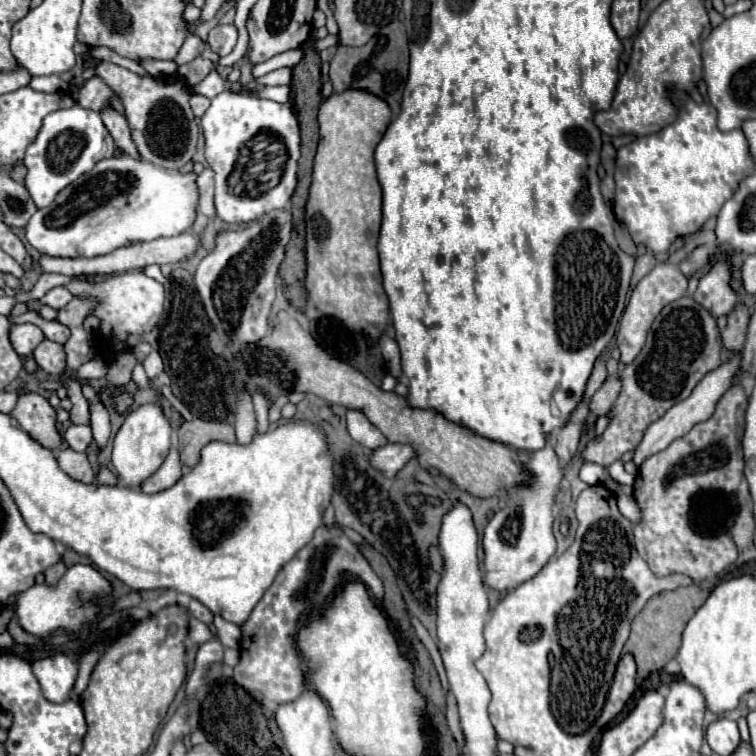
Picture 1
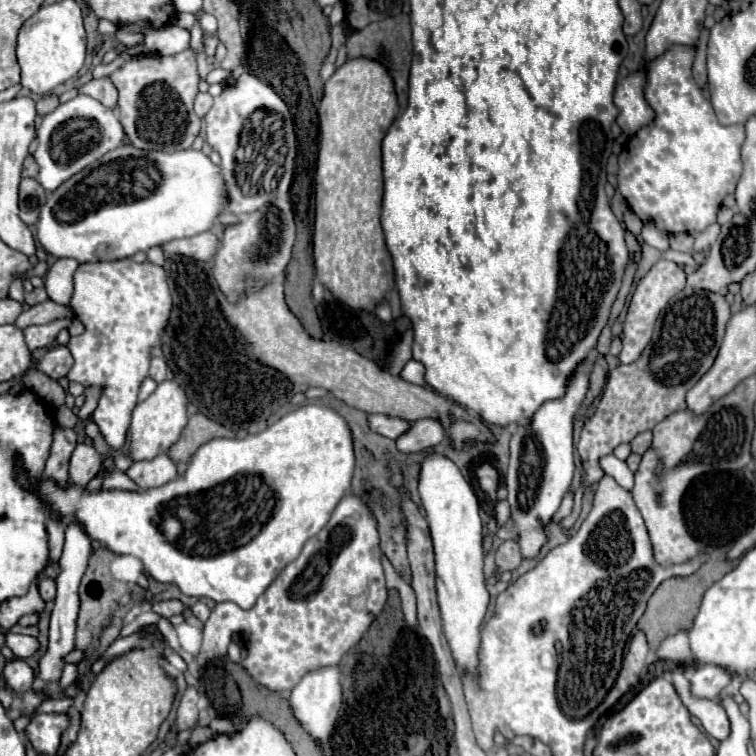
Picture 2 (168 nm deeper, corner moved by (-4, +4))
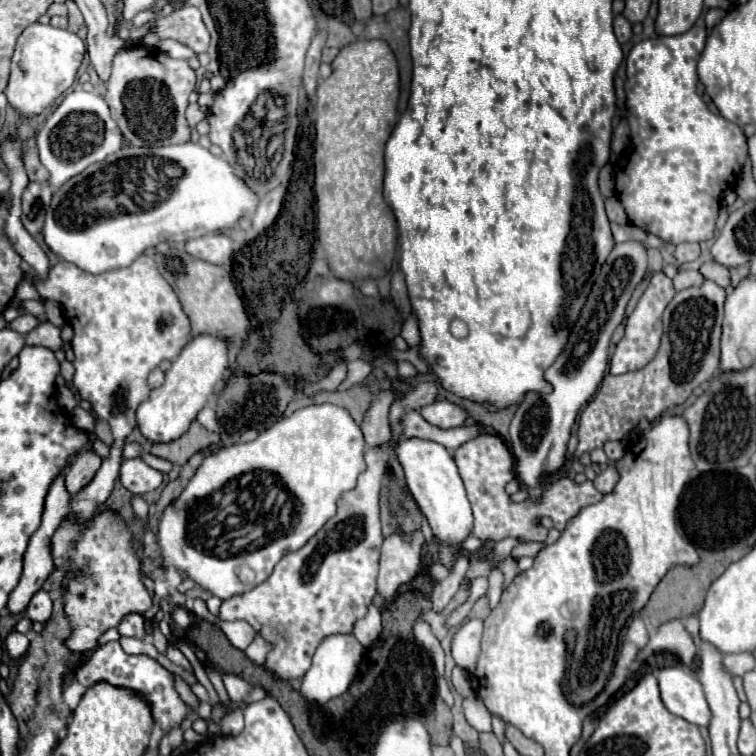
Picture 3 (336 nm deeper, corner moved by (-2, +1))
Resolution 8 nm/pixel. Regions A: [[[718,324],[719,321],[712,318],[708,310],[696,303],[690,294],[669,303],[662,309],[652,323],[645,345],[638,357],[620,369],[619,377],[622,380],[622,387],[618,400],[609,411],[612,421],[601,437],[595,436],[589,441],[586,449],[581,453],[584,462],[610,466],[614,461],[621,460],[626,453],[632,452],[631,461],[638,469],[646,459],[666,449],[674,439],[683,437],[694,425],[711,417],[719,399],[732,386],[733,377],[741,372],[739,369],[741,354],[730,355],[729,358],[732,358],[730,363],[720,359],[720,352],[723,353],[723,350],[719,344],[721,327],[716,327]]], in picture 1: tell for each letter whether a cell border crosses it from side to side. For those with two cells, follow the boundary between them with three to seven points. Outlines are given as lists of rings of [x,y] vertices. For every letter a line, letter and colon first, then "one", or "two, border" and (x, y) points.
A: two, border (724, 361), (708, 372), (695, 385), (689, 395), (654, 420), (645, 429), (632, 452)

